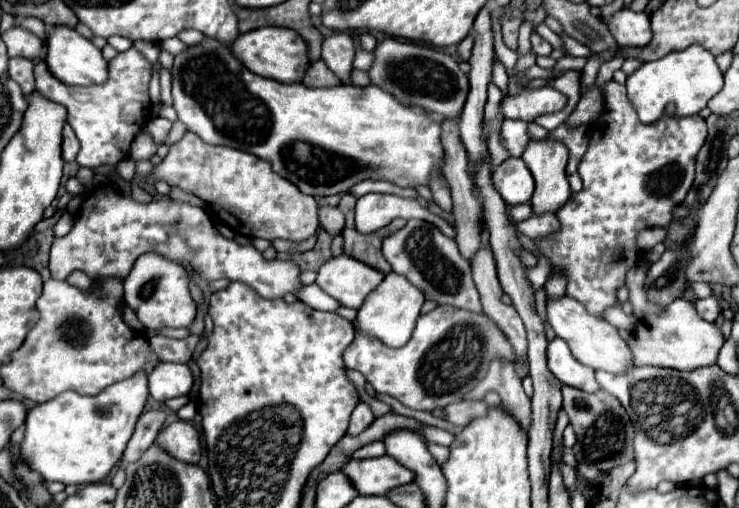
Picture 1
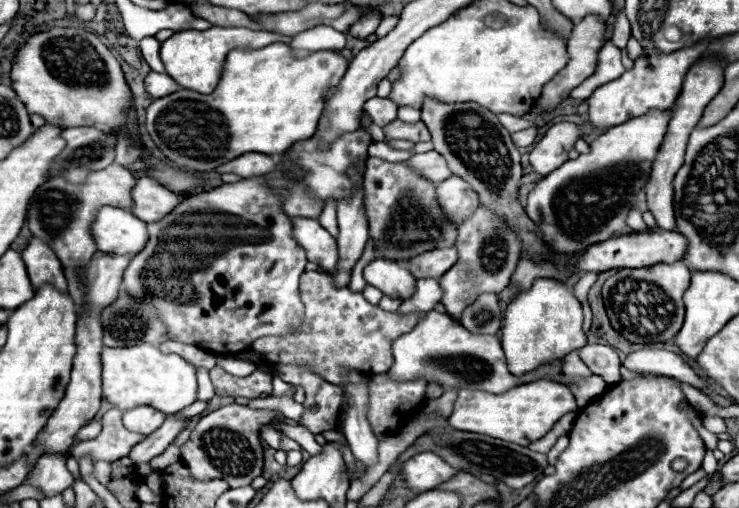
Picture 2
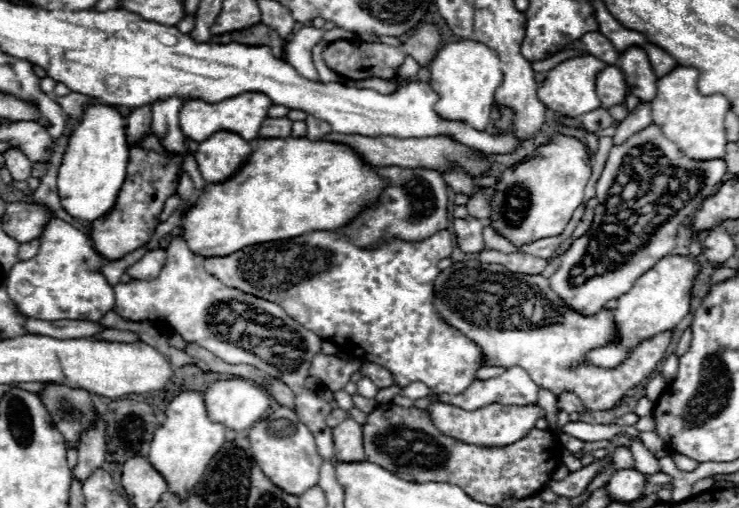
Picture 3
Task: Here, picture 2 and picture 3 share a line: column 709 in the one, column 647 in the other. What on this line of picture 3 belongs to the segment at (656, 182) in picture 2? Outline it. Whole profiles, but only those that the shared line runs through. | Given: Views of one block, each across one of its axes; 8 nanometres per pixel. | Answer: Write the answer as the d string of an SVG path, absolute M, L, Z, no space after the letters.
M628 48L618 66L622 68L628 84L628 92L634 94L640 102L652 102L656 96L656 76L650 68L650 60L642 48Z

